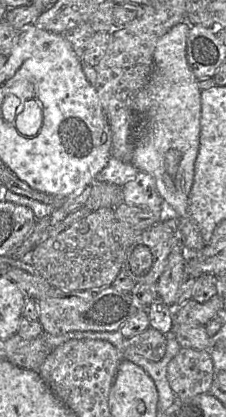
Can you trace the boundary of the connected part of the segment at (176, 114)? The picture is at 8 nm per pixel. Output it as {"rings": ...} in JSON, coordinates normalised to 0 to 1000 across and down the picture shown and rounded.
{"rings":[[[827,50],[792,55],[695,98],[659,192],[597,237],[624,305],[580,393],[686,429],[704,468],[783,523],[801,583],[876,604],[907,585],[876,542],[836,520],[832,484],[881,362],[889,216],[827,149],[836,67]]]}

